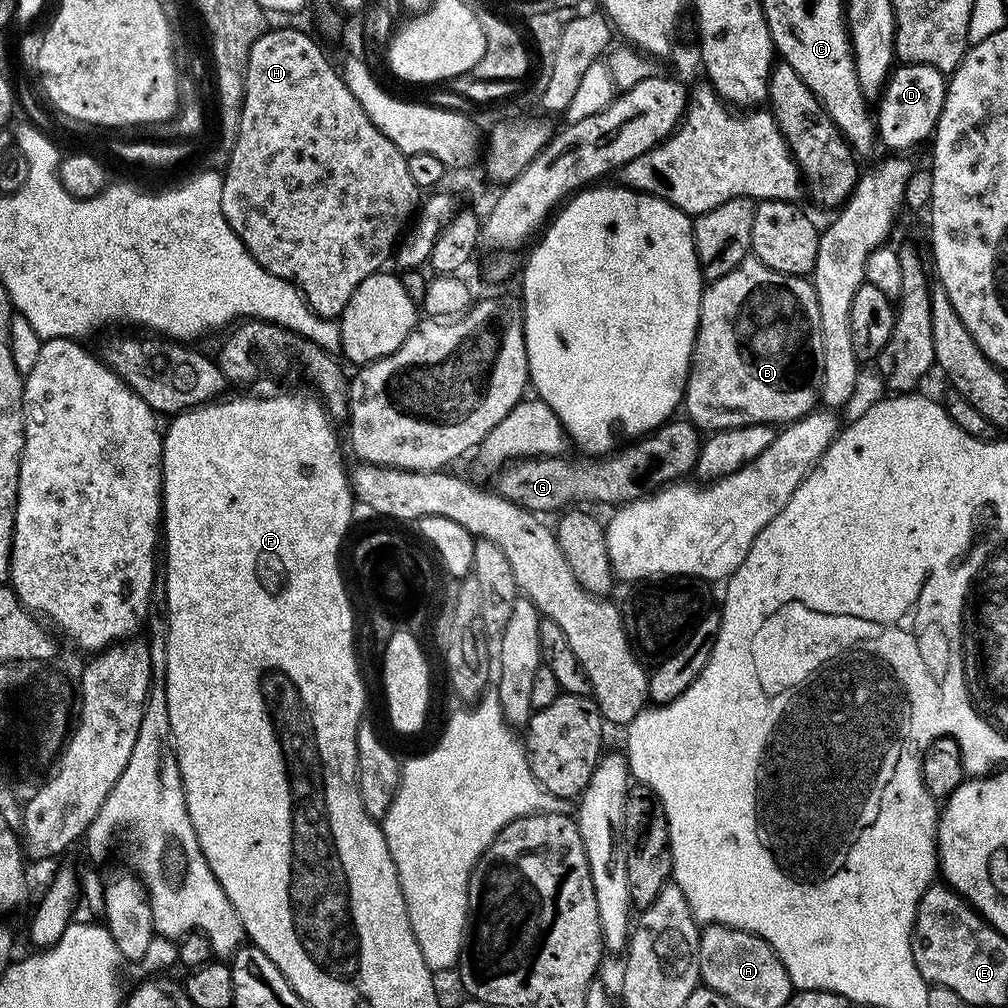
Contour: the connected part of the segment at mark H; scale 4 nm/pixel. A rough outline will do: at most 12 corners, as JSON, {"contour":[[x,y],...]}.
{"contour":[[300,28],[242,72],[222,214],[325,320],[422,204]]}

